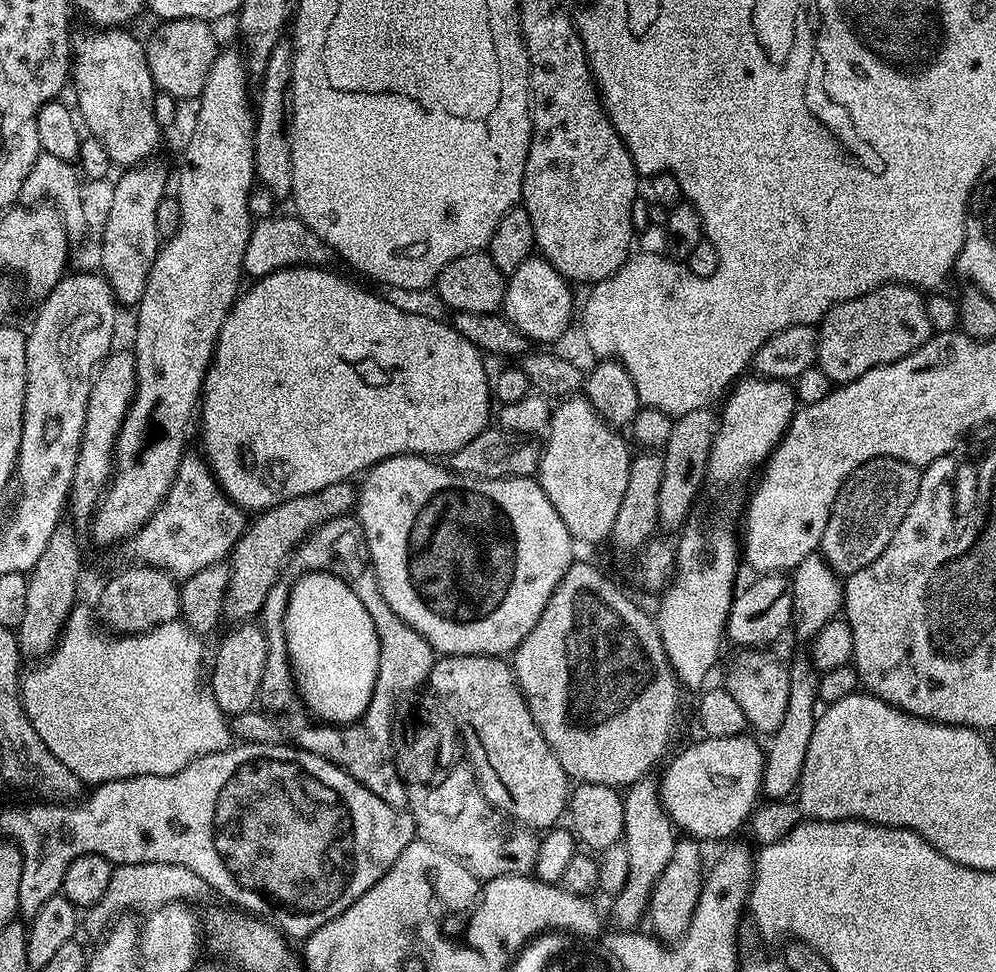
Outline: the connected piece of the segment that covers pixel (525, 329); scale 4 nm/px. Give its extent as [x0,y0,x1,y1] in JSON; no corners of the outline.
[502,254,573,346]

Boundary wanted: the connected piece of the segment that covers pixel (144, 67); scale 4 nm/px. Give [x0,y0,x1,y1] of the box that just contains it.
[70,26,162,166]

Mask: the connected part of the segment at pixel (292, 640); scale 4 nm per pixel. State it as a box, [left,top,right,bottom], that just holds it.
[284,570,380,722]

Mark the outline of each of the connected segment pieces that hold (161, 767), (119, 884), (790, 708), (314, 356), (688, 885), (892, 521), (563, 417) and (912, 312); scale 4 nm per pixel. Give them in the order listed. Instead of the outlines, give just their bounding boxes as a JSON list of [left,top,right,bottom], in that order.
[[22,606,234,786],[87,864,213,929],[760,658,818,802],[198,267,494,514],[647,838,706,946],[818,456,921,577],[538,395,632,544],[816,284,934,386]]

